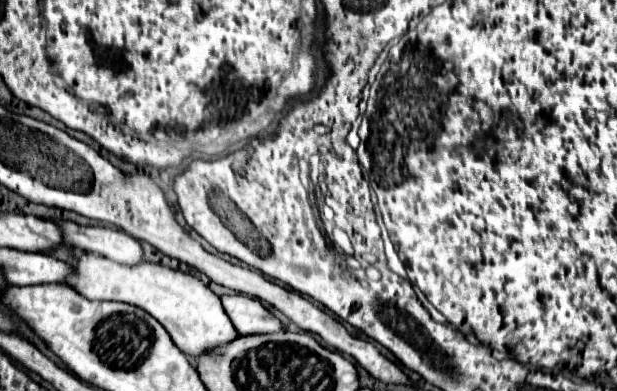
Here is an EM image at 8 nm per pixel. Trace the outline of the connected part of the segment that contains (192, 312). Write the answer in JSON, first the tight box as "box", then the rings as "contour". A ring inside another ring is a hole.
{"box":[49,250,239,364],"contour":[[[51,250],[49,254],[57,254],[59,258],[65,258],[65,262],[73,262],[73,266],[77,266],[77,282],[67,284],[77,286],[77,290],[81,290],[85,298],[129,302],[133,306],[141,306],[145,312],[157,318],[191,364],[195,358],[211,354],[219,346],[225,346],[239,336],[229,322],[219,296],[191,274],[171,270],[153,262],[145,262],[143,266],[121,266],[93,252],[85,252],[81,258],[69,258],[65,250]]]}

